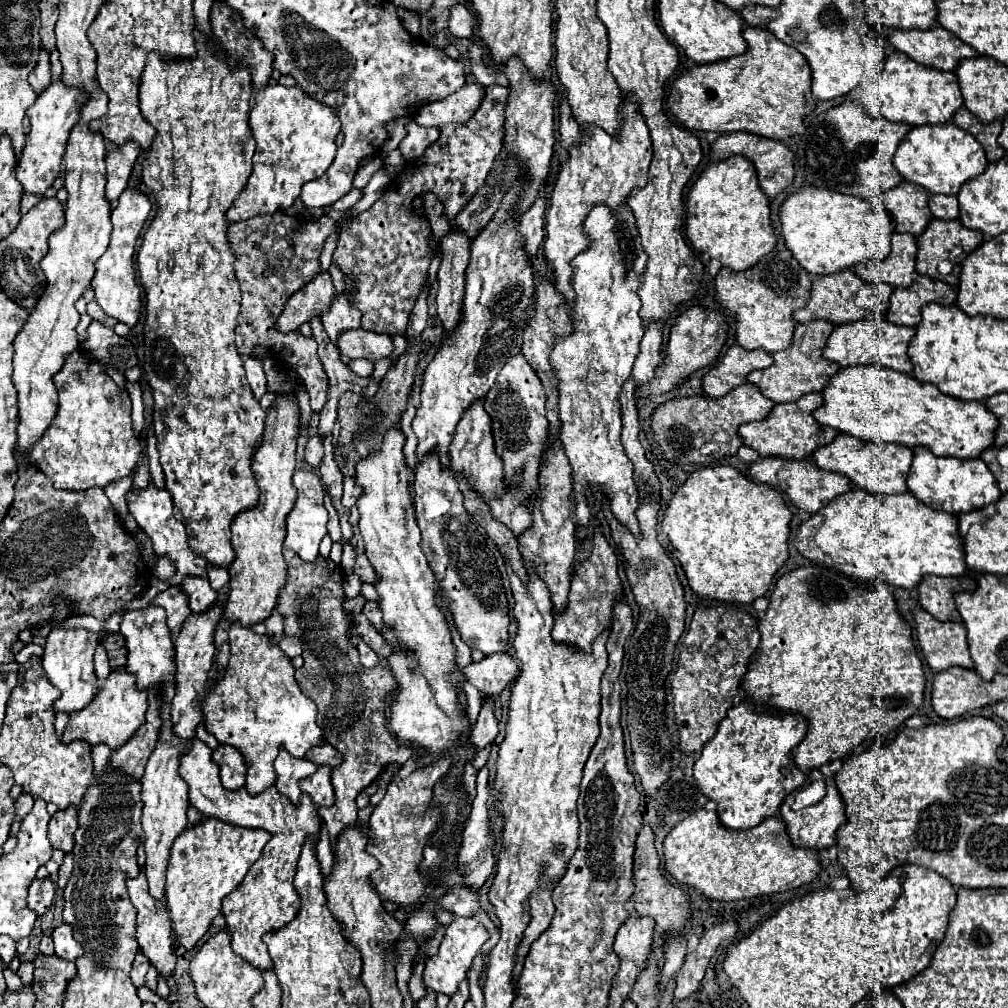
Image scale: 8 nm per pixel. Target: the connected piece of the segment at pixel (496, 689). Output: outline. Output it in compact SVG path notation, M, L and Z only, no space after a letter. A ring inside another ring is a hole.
M491 654L481 662L471 662L463 668L467 682L471 682L485 696L501 694L517 676L517 664L509 654Z

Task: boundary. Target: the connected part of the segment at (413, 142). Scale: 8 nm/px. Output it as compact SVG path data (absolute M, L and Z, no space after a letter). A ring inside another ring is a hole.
M415 120L407 122L407 136L401 140L399 150L405 160L417 160L429 144L433 144L439 138L437 128L423 128Z

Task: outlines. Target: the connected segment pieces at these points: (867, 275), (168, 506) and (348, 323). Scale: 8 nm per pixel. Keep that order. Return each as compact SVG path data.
M893 232L891 236L891 254L887 260L869 260L855 264L851 268L861 280L867 282L887 282L891 286L909 286L915 272L915 236Z
M149 482L147 488L141 488L141 490L131 488L131 490L127 492L127 504L129 504L131 516L137 520L137 524L141 526L141 530L153 540L155 554L157 554L157 556L167 554L171 560L175 560L175 566L177 566L177 574L175 574L169 582L161 582L159 579L154 579L143 590L143 594L141 594L139 598L135 598L135 600L127 606L127 610L137 610L137 608L147 606L147 604L149 604L157 594L163 592L163 590L167 590L169 586L177 586L183 576L207 576L207 560L191 552L189 542L187 542L187 534L185 534L185 526L183 526L183 524L175 518L175 514L173 514L173 500L171 500L171 494L167 492L167 488L157 488L153 482Z
M353 284L345 286L345 290L333 298L331 308L327 312L323 312L323 316L321 316L323 328L329 334L331 342L335 342L343 330L359 328L361 312L355 308L355 304L351 304L351 290L353 290Z

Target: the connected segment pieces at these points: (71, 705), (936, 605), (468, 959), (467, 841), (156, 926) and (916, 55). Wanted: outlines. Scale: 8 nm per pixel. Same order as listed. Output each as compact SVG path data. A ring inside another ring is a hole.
M53 628L51 634L47 636L47 644L41 660L49 682L61 690L61 696L53 704L55 712L71 714L75 710L83 710L87 704L91 704L91 700L99 692L101 680L95 676L95 670L93 670L93 655L97 642L99 642L97 634L83 628L79 630Z
M967 574L957 576L957 578L953 578L953 576L949 576L949 578L925 576L917 586L919 604L937 620L961 622L961 616L953 602L955 588L957 588L957 592L963 592L963 590L973 590L975 586L977 586L977 580Z
M471 916L469 918L455 918L445 930L445 936L441 940L437 956L431 956L425 964L425 972L423 972L425 986L435 992L453 994L457 990L459 982L467 976L467 970L471 968L473 958L479 954L481 946L487 940L489 940L489 932L475 918L471 918Z
M483 766L477 774L477 796L473 798L469 822L463 830L463 844L461 844L461 850L459 850L459 864L461 864L463 874L465 874L463 884L471 886L471 888L483 886L485 880L489 878L491 870L493 870L493 864L495 864L495 856L493 856L495 832L493 832L493 824L489 820L489 808L487 808L489 796L491 796L489 794L489 770L487 770L487 766Z
M143 868L139 870L137 878L127 878L127 892L129 892L131 904L137 908L137 942L139 942L139 950L151 960L151 964L157 968L157 972L167 978L167 976L171 976L171 972L175 968L173 938L171 938L171 920L167 918L165 906L161 902L157 902L155 898L149 896L147 878L145 878Z
M933 26L929 30L897 28L891 32L889 42L895 46L895 50L911 56L911 60L939 70L953 70L959 60L977 56L971 46L941 26Z

